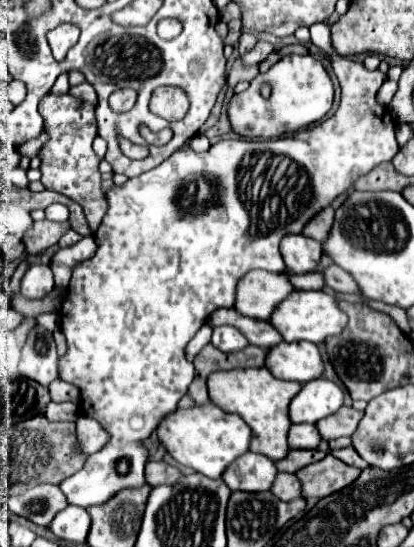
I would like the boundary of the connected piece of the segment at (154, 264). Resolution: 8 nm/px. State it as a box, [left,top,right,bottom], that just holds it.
[58,23,398,505]

